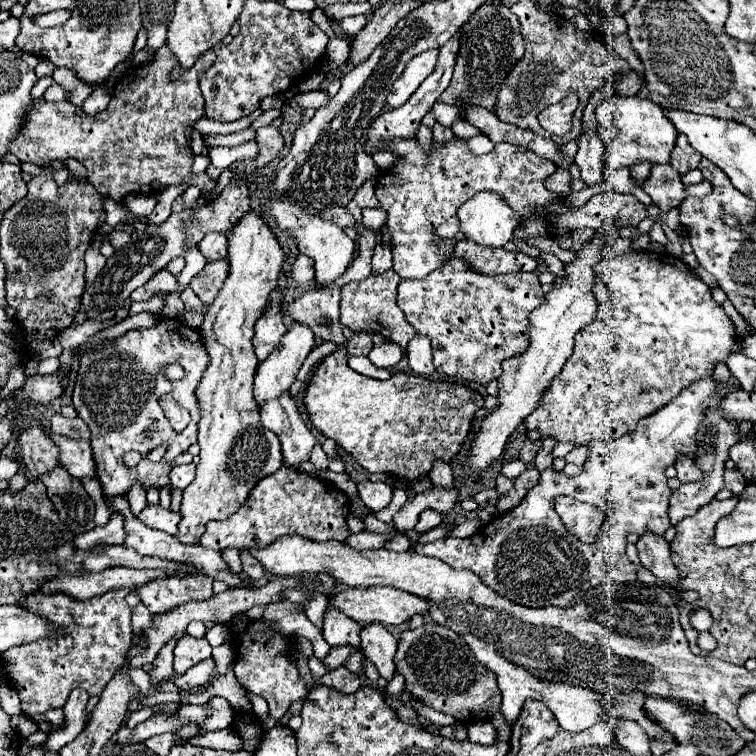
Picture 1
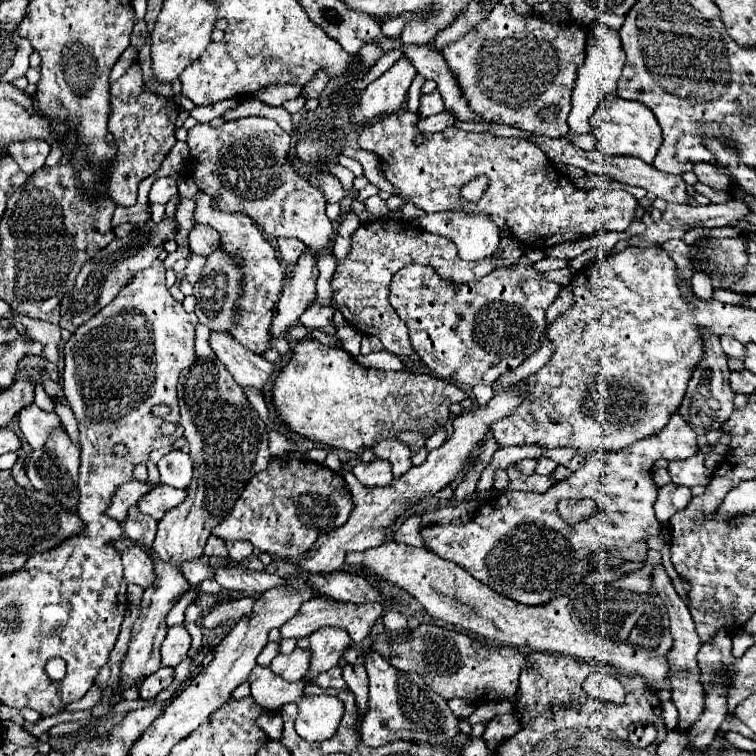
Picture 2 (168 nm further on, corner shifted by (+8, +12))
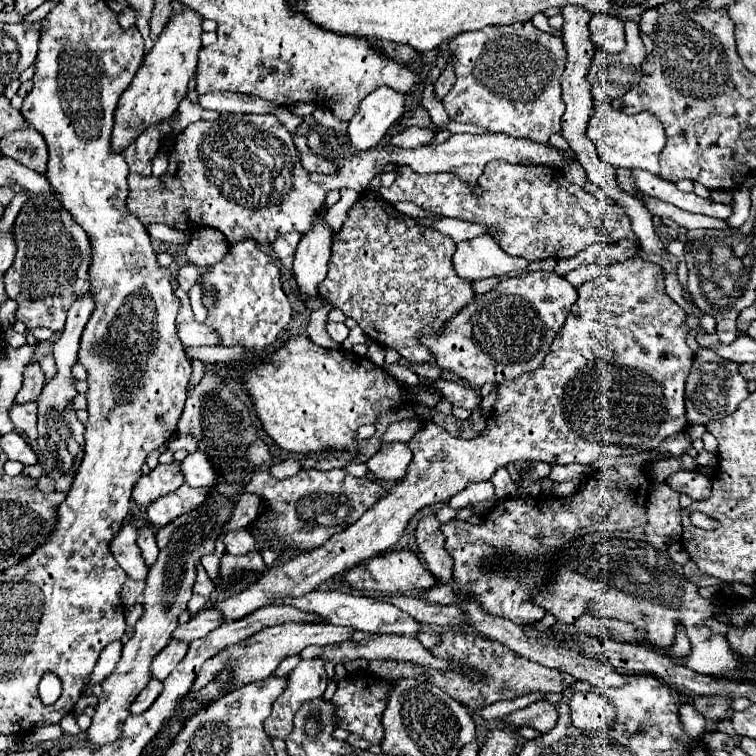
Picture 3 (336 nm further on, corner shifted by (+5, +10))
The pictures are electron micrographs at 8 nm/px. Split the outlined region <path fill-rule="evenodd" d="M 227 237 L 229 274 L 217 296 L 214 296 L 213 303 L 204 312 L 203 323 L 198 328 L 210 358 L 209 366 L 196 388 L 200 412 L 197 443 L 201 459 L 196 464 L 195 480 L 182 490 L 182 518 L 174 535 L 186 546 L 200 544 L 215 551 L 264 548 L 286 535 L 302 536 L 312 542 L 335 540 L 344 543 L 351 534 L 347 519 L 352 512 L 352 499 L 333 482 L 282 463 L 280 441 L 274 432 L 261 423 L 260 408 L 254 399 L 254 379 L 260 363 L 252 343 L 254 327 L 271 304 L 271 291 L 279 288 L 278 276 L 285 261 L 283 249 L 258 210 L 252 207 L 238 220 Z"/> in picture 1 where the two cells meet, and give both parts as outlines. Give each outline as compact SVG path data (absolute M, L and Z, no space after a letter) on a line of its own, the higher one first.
M252 207L227 237L229 274L198 328L210 362L196 388L201 459L196 464L195 480L182 490L182 518L174 534L186 546L198 546L209 521L235 514L259 481L284 466L280 441L261 423L260 408L255 403L254 379L260 362L252 338L255 323L271 304L271 291L279 288L278 276L285 257L272 229Z
M284 465L273 475L259 481L235 514L225 520L209 521L199 544L215 551L242 551L264 548L286 535L302 536L312 542L335 540L344 543L351 534L347 528L351 512L352 499L333 482Z

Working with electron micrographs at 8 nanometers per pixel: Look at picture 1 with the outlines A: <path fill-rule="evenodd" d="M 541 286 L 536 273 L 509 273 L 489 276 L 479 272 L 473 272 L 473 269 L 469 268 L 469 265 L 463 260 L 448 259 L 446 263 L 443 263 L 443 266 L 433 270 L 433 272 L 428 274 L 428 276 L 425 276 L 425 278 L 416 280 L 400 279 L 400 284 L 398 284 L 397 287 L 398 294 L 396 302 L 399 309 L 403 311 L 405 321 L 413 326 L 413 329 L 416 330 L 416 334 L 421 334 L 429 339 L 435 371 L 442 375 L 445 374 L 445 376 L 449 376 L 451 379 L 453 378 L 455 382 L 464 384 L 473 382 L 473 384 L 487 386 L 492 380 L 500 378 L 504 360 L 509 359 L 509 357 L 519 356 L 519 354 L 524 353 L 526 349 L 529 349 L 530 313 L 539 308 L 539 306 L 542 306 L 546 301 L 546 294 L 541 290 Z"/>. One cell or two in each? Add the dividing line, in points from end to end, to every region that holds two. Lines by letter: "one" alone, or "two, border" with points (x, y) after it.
A: one

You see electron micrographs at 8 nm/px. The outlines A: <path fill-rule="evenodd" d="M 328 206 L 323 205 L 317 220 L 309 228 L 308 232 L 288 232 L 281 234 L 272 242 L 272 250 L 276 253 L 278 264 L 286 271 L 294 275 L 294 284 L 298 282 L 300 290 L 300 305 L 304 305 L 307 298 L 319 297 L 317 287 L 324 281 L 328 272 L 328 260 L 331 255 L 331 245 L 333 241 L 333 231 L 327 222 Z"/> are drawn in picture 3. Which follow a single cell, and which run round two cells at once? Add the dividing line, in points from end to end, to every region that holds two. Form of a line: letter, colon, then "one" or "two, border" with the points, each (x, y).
A: two, border (303, 234), (294, 251), (293, 273)

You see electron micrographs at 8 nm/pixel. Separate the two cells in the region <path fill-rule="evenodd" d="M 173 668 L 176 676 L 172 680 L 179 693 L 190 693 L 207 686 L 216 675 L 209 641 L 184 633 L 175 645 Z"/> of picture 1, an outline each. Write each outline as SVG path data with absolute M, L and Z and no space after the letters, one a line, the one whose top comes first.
M184 633L174 649L175 675L182 675L203 660L212 657L212 646L205 637L194 637Z
M209 657L207 660L203 660L203 662L189 668L185 674L174 676L172 680L175 682L175 686L179 688L179 693L182 694L207 686L214 678L214 675L216 675L215 662L213 657Z

